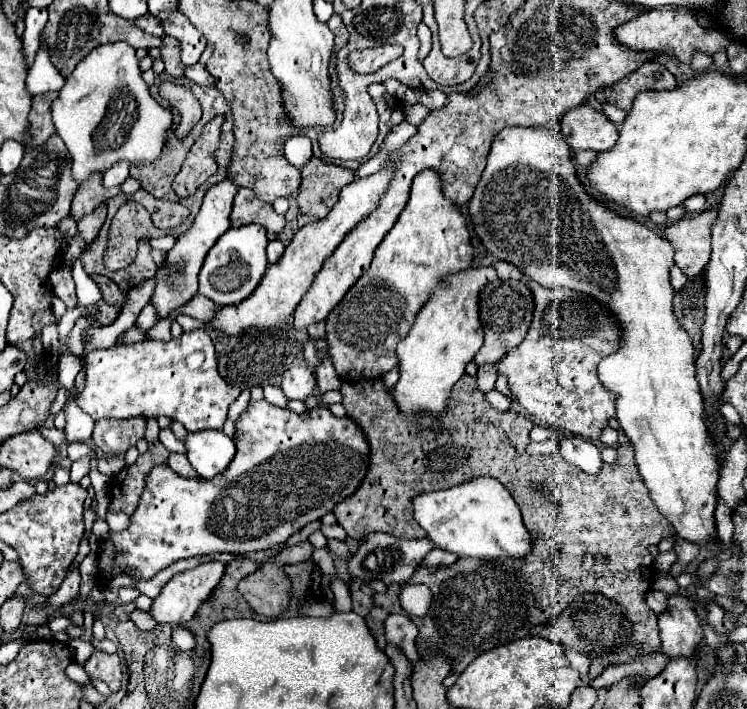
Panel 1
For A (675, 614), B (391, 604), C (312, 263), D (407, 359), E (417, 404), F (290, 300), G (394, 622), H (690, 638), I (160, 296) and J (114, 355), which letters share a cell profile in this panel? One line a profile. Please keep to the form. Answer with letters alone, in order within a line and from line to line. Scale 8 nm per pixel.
A H
B
C F
D E
G
I
J

